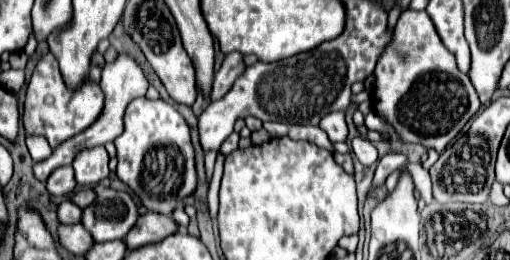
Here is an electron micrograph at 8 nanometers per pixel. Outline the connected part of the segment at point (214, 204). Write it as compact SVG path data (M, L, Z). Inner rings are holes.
M222 153L217 154L213 176L209 184L209 213L211 217L217 217L218 208L219 208L219 187L221 178L223 175L223 165L224 165L225 156Z

